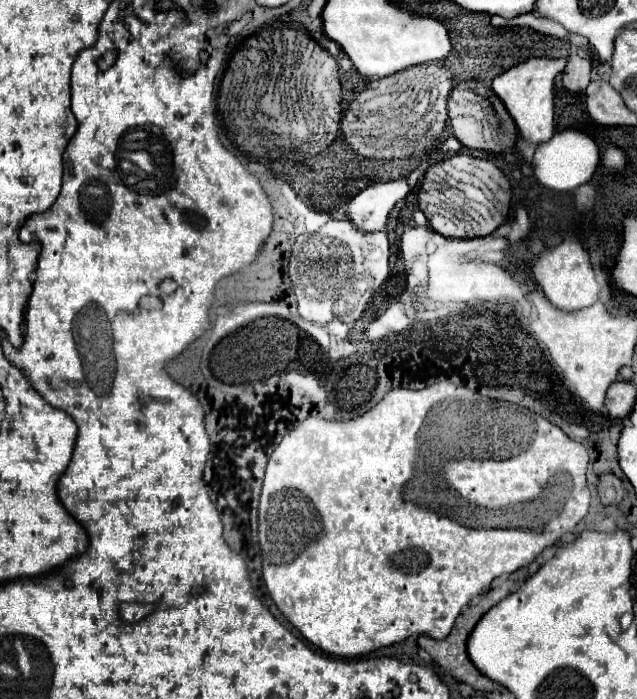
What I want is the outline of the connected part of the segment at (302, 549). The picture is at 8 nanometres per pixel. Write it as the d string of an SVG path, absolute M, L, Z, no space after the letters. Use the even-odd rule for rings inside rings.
M450 380L436 381L432 386L426 386L422 390L408 390L408 388L394 388L390 392L386 392L386 396L376 404L372 406L368 412L360 414L358 418L352 418L352 420L324 420L324 418L316 418L316 416L310 416L306 420L302 420L296 428L292 428L284 438L282 442L278 444L278 448L272 452L270 460L268 460L268 466L266 466L266 476L264 476L264 486L262 486L262 494L260 494L260 514L258 514L258 520L260 520L260 550L262 550L262 572L264 572L264 582L266 582L266 588L272 596L272 600L276 602L276 606L280 608L280 612L302 632L302 636L312 642L314 646L318 646L320 650L328 652L328 654L334 654L334 656L346 656L346 658L352 658L352 656L366 656L368 652L374 652L376 648L382 648L382 646L390 646L394 642L402 642L404 638L412 636L412 634L426 634L430 638L436 638L436 640L442 640L450 634L452 626L454 626L454 620L458 618L460 610L474 598L478 596L484 586L488 586L494 578L498 578L500 574L512 574L524 566L528 566L544 548L548 548L550 544L554 544L564 532L570 532L588 512L588 502L590 502L590 492L588 492L588 484L586 484L586 464L588 464L588 452L586 448L580 444L580 442L574 442L570 440L558 426L550 424L548 420L544 420L542 416L522 408L522 406L516 406L516 404L508 404L508 402L502 402L502 400L492 400L492 398L484 398L472 390L468 390L461 384L456 385ZM482 448L500 448L500 454L502 454L502 460L494 460L490 458Z

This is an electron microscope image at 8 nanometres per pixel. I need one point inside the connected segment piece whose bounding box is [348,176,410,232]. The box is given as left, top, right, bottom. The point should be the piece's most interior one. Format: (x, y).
(364, 208)

